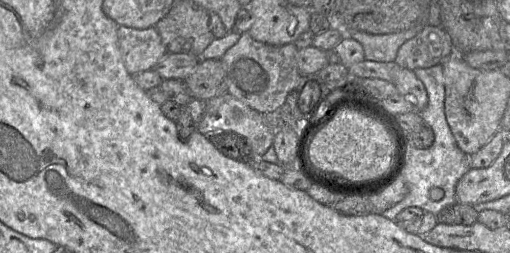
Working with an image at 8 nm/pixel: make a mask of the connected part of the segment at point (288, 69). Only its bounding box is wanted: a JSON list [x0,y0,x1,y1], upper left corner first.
[221,33,303,113]

